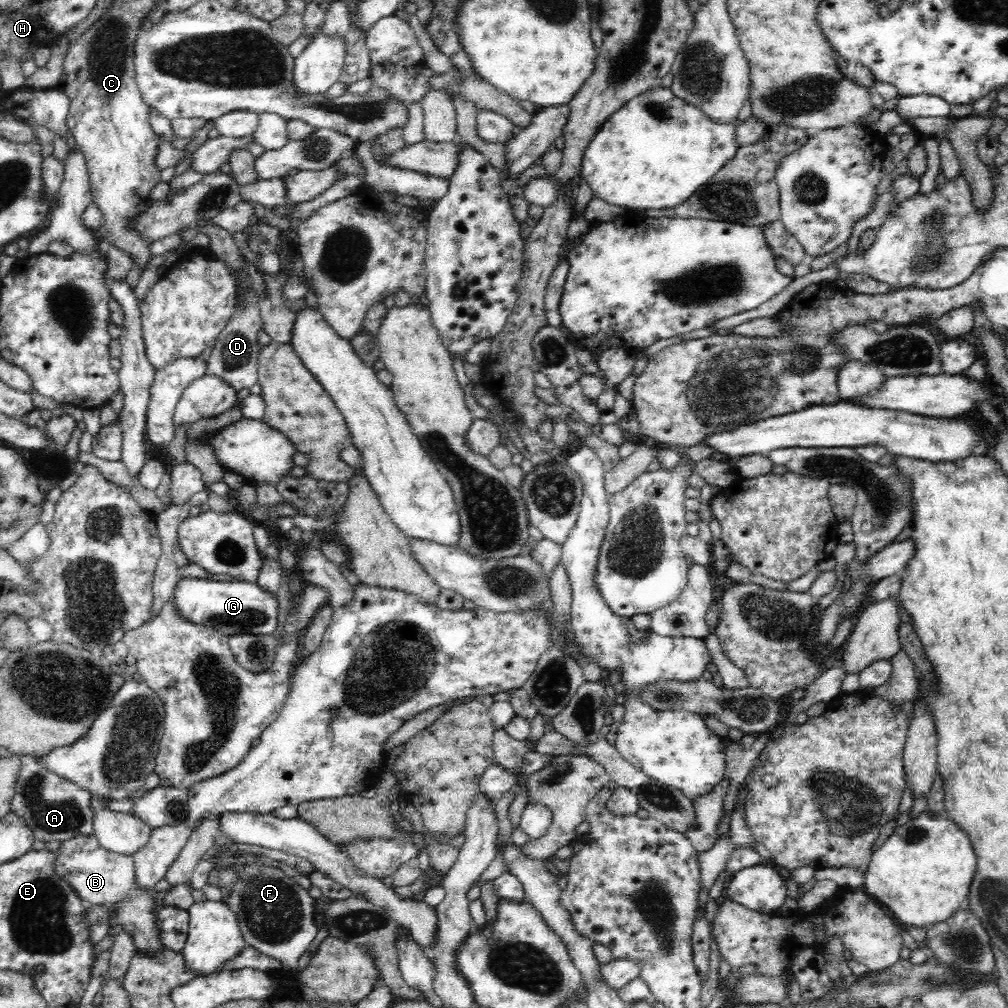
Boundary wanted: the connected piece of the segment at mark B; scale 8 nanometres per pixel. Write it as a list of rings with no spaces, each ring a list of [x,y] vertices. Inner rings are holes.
[[[92,833],[60,842],[54,852],[52,867],[55,874],[66,880],[74,893],[79,896],[83,907],[109,906],[109,910],[116,913],[116,924],[122,926],[121,931],[134,936],[136,950],[150,955],[165,951],[159,942],[158,929],[155,928],[155,919],[160,906],[155,905],[148,892],[143,892],[136,887],[132,856],[106,850]]]

